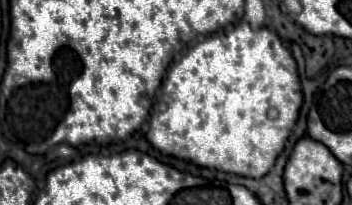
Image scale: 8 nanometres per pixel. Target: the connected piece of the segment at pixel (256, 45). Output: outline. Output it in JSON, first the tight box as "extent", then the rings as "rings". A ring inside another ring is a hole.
{"extent":[145,21,303,179],"rings":[[[239,21],[235,27],[225,31],[227,33],[211,35],[195,43],[189,53],[167,71],[159,97],[153,105],[149,131],[145,137],[163,155],[191,161],[197,167],[261,179],[283,151],[299,115],[297,105],[301,105],[303,95],[297,65],[291,53],[281,45],[277,33],[267,27],[251,29],[249,23]],[[273,107],[279,111],[277,119],[267,117],[267,111]]]}

